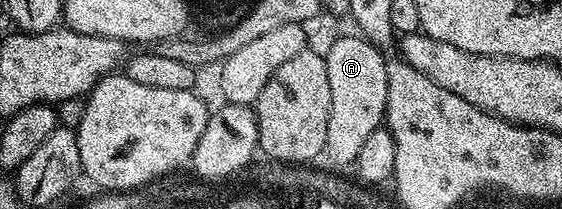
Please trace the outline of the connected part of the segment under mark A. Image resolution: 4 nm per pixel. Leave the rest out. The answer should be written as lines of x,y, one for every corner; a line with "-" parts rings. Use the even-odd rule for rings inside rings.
353,34
354,36
342,36
339,40
334,40
330,44
330,49
325,49
326,65
328,66
328,90
332,90
332,102
330,103
330,113
328,114
328,138
326,139
326,150
329,157
333,157
334,166
353,165
356,154
360,154
360,146
364,146
364,142
368,139
368,134
375,132
377,128
383,127
386,119
386,99
388,98
388,74
386,73
387,57
383,55
379,49
375,48
369,40
361,35

